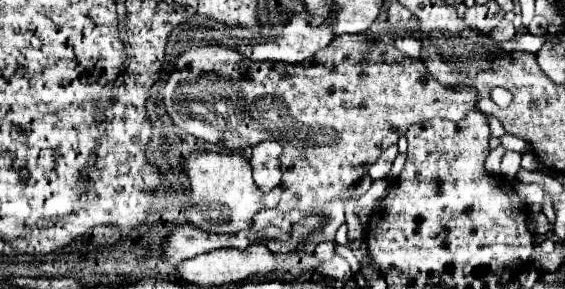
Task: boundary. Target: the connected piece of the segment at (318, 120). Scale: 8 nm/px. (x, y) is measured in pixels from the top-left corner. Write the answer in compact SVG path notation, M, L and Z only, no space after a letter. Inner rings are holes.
M339 35L314 57L294 65L251 61L241 57L241 53L221 46L193 47L178 57L177 67L165 83L163 101L177 127L207 143L215 143L225 149L245 149L257 145L257 141L277 139L285 145L285 155L281 159L283 177L279 186L283 192L288 190L290 200L294 204L302 204L303 210L320 212L329 217L325 227L315 231L309 241L299 247L303 253L313 253L317 243L333 241L337 229L345 221L339 195L357 183L389 145L395 145L397 139L425 115L461 119L475 109L477 95L467 91L457 93L439 85L427 73L421 59L411 59L399 53L391 43L373 41L367 35ZM219 51L225 51L225 55L221 57ZM269 90L281 90L281 93L269 95Z

